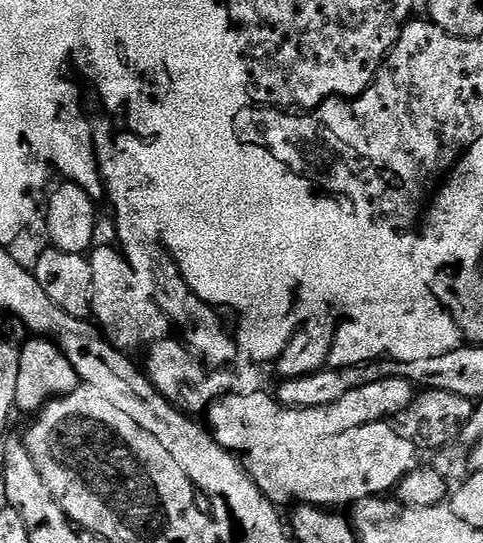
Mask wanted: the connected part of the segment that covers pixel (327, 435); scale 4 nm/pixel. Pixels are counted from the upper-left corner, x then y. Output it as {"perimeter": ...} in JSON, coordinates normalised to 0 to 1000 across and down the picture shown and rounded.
{"perimeter":[[[689,744],[652,751],[594,750],[594,810],[505,834],[507,867],[561,926],[731,932],[747,919],[812,908],[832,880],[865,860],[863,820],[834,807],[812,779],[694,792],[685,779],[692,762]]]}

